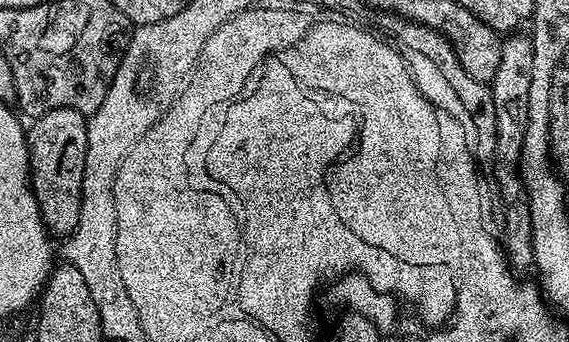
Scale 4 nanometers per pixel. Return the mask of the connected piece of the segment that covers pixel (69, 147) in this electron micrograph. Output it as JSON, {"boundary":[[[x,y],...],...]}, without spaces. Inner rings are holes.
{"boundary":[[[59,108],[47,112],[32,119],[28,127],[29,168],[33,195],[39,204],[45,229],[50,235],[68,236],[79,224],[88,131],[86,115],[71,108]]]}

